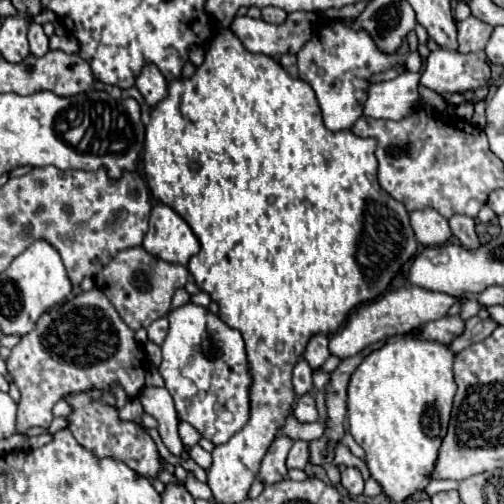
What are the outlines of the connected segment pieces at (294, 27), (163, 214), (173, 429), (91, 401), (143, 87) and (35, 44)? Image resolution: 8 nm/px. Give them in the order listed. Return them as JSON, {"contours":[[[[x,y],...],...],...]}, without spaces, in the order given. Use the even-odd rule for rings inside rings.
{"contours":[[[[306,11],[288,13],[286,21],[280,25],[266,23],[264,19],[252,19],[248,15],[236,15],[230,23],[230,29],[250,53],[280,57],[286,51],[298,53],[302,49],[302,45],[312,35],[314,21],[316,15]]],[[[156,203],[152,207],[152,215],[150,215],[150,227],[148,233],[144,237],[144,249],[168,263],[178,263],[178,265],[188,265],[190,257],[194,257],[200,251],[200,241],[196,235],[192,235],[190,225],[168,205],[164,203]]],[[[144,387],[138,399],[144,411],[150,413],[158,421],[158,431],[168,451],[174,455],[180,455],[184,451],[184,445],[178,437],[178,417],[176,417],[174,401],[168,389],[166,387]]],[[[92,391],[92,393],[76,393],[76,395],[68,395],[66,401],[72,405],[72,415],[68,429],[72,431],[72,435],[76,437],[76,441],[86,447],[88,451],[92,451],[96,457],[114,457],[118,461],[124,461],[128,467],[132,467],[136,473],[140,473],[142,477],[148,479],[156,479],[156,473],[162,469],[160,461],[158,461],[158,449],[156,443],[152,441],[152,437],[144,431],[144,427],[140,423],[124,423],[118,419],[118,411],[112,405],[104,405],[100,399],[100,391]]],[[[152,63],[142,67],[140,75],[136,77],[136,87],[150,107],[154,107],[158,101],[162,101],[168,95],[168,83],[160,73],[160,69],[156,69],[156,65]]],[[[32,23],[30,31],[28,31],[28,41],[30,41],[30,53],[36,57],[42,57],[44,53],[48,53],[48,43],[50,39],[46,37],[42,25]]]]}

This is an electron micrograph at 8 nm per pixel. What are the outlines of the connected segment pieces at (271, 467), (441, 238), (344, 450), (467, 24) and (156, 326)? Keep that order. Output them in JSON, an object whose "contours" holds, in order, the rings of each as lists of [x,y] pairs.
{"contours":[[[[278,435],[272,441],[268,453],[262,459],[262,467],[260,467],[260,479],[262,479],[262,483],[272,485],[272,483],[284,479],[284,473],[286,473],[284,461],[286,461],[286,455],[288,455],[288,449],[292,447],[292,443],[294,441],[288,435]]],[[[432,207],[412,211],[410,225],[420,245],[444,245],[444,241],[448,241],[452,235],[448,229],[448,221]]],[[[338,445],[336,447],[336,463],[342,463],[346,467],[358,467],[362,471],[364,479],[368,479],[368,467],[366,467],[366,463],[360,461],[358,457],[354,457],[346,445]]],[[[468,17],[464,21],[456,21],[458,27],[458,51],[460,53],[478,53],[482,55],[488,37],[492,35],[492,27],[484,21],[476,21],[476,17]]],[[[166,317],[156,319],[156,321],[148,327],[148,339],[154,341],[156,345],[162,345],[166,333],[168,333],[168,319],[166,319]]]]}

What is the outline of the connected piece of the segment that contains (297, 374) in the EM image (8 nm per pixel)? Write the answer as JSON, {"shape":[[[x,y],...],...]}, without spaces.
{"shape":[[[304,357],[298,359],[294,371],[292,371],[292,385],[296,395],[304,395],[312,391],[312,369]]]}

